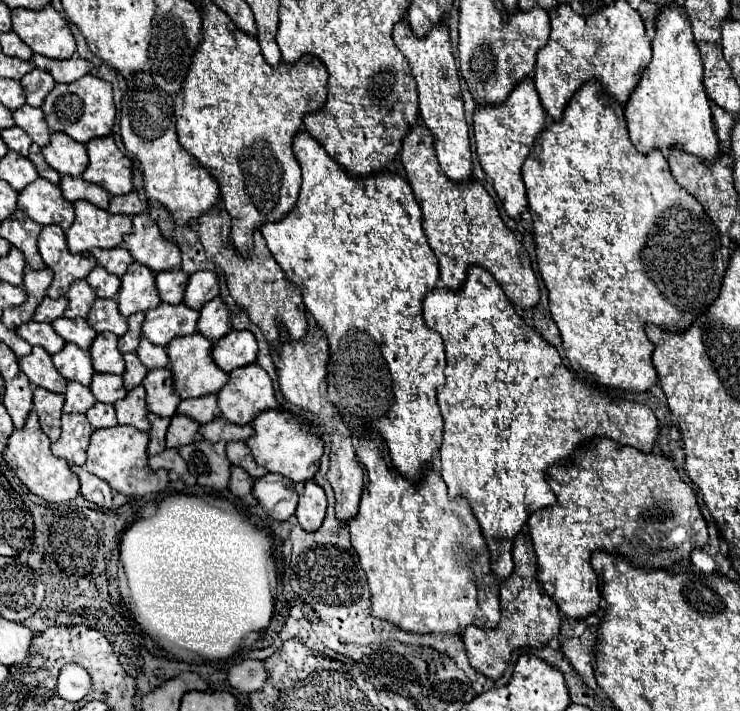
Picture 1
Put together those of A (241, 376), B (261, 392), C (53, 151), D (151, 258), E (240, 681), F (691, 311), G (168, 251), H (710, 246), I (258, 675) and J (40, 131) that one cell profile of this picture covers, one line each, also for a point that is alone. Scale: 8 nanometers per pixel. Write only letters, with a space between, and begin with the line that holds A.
A B
C
D G
E I
F H
J

